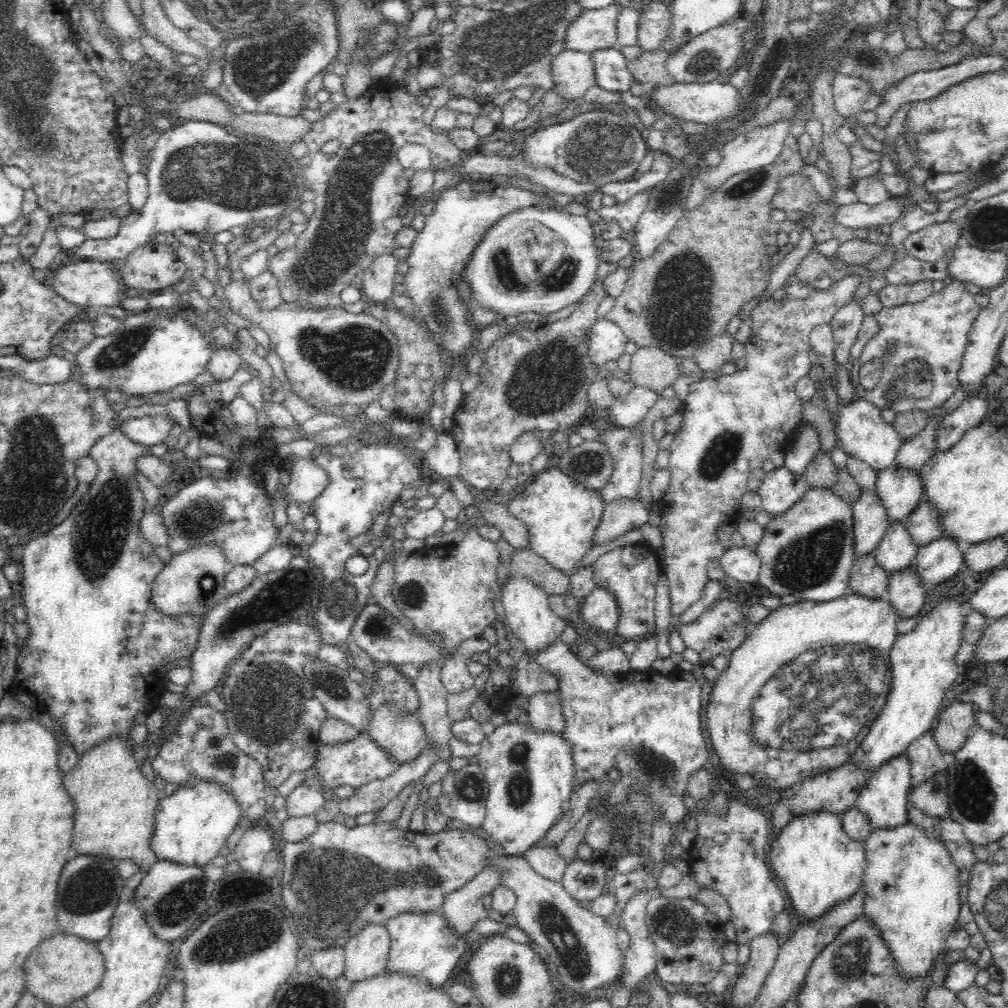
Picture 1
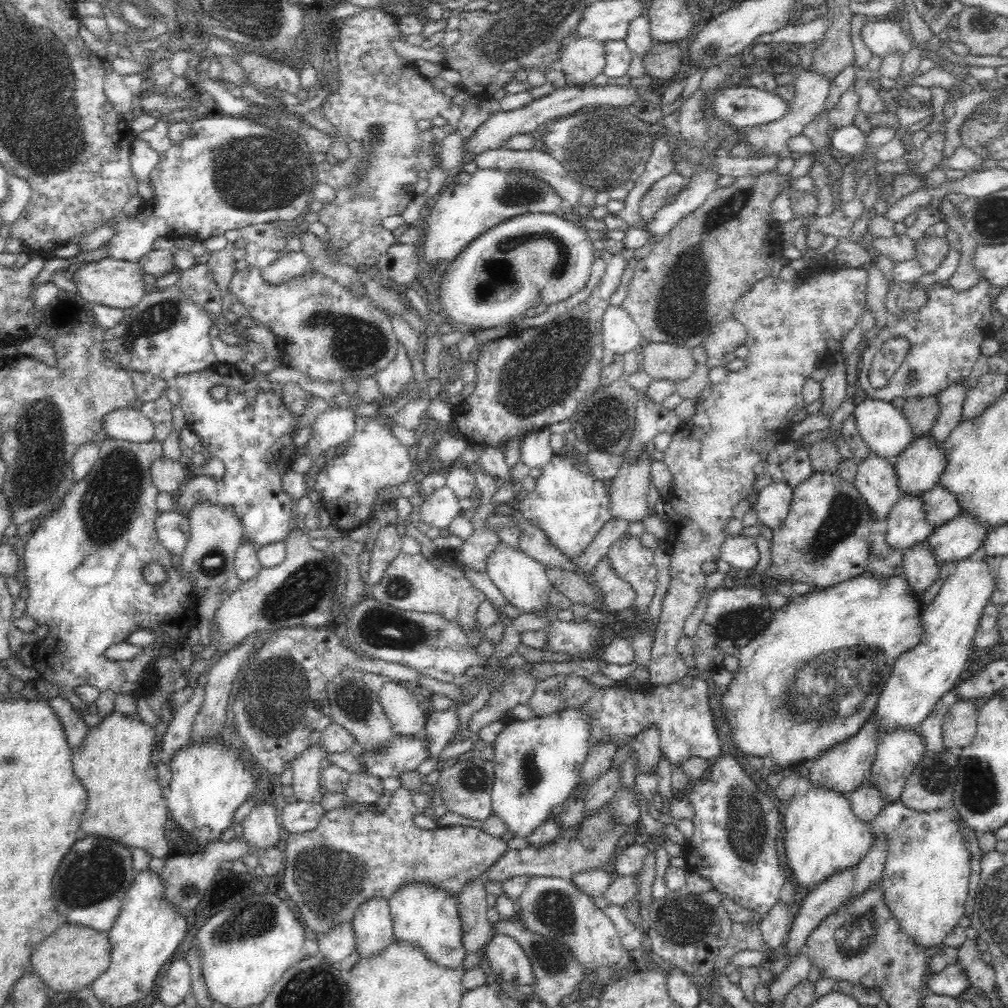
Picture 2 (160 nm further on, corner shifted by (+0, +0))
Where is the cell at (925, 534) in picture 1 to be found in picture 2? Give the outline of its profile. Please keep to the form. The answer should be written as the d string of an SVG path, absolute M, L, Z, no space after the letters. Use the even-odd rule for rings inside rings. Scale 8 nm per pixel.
M939 482L923 492L921 499L924 501L925 518L934 528L956 516L961 510L956 495Z

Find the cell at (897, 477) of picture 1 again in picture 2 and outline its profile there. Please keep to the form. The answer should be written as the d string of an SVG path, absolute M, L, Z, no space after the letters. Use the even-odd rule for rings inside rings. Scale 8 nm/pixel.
M928 432L914 437L894 461L901 494L920 496L939 482L947 456L943 442L938 443Z

